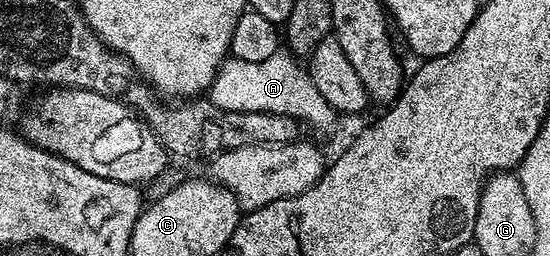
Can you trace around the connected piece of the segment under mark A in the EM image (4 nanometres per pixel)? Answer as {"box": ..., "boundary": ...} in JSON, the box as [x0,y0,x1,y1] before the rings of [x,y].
{"box":[206,49,338,131],"boundary":[[[284,49],[275,51],[273,55],[266,57],[266,61],[242,61],[231,57],[225,59],[206,95],[217,112],[289,115],[291,119],[301,124],[309,123],[320,131],[334,126],[338,118],[335,108],[328,104],[322,93],[318,93],[318,85],[314,85],[314,81],[308,76],[307,66],[302,65],[297,56]]]}

